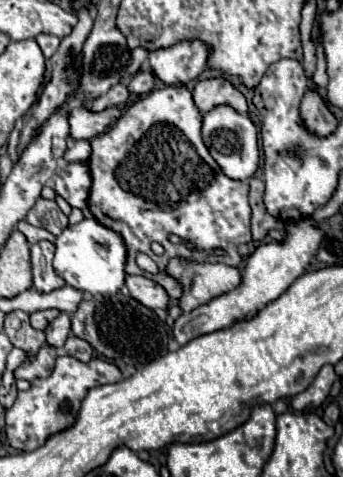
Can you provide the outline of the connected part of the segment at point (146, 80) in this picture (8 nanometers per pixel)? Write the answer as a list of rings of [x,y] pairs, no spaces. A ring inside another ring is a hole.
[[[140,71],[132,77],[132,81],[128,81],[128,89],[130,89],[130,93],[144,95],[144,93],[150,93],[154,89],[154,81],[156,81],[156,77],[152,73]]]

